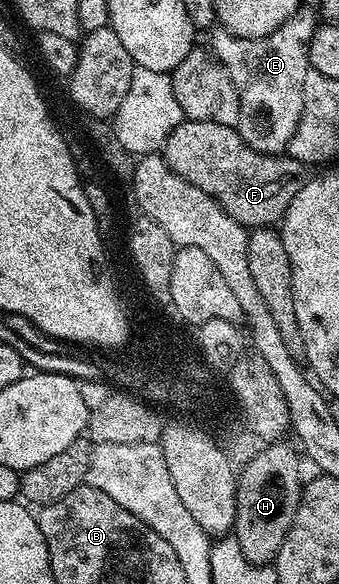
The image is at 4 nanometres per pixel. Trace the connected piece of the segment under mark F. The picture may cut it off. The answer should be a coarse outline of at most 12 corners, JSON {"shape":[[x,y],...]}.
{"shape":[[183,119],[164,156],[236,223],[277,226],[308,180],[235,126]]}

